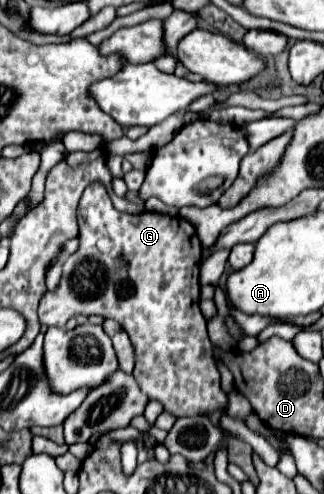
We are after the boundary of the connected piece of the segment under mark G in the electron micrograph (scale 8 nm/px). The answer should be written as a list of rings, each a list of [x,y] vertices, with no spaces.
[[[93,182],[81,196],[79,204],[79,250],[63,264],[61,284],[55,292],[47,292],[39,304],[39,322],[47,328],[63,328],[71,316],[99,314],[117,320],[129,334],[137,364],[133,376],[143,386],[151,400],[159,400],[167,412],[175,416],[211,414],[219,406],[227,406],[227,396],[221,390],[219,370],[215,366],[213,344],[207,336],[207,320],[199,310],[199,264],[201,242],[191,222],[185,218],[171,218],[157,212],[143,212],[131,216],[117,212],[103,184]]]

